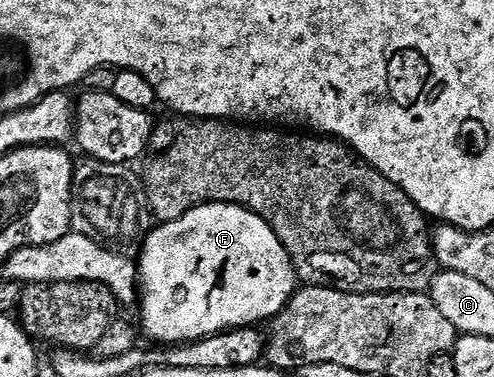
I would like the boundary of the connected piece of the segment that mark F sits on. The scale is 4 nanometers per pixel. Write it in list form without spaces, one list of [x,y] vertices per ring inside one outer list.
[[[207,202],[203,206],[195,206],[177,220],[154,228],[156,230],[152,234],[150,231],[142,239],[143,251],[137,255],[138,285],[141,287],[141,297],[137,302],[138,325],[142,337],[152,338],[155,341],[152,343],[195,342],[198,338],[208,338],[225,330],[266,323],[284,310],[297,289],[295,266],[281,240],[277,240],[273,228],[269,228],[261,216],[244,206]]]

